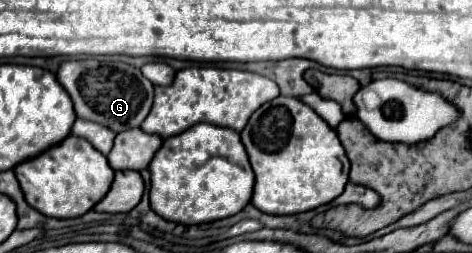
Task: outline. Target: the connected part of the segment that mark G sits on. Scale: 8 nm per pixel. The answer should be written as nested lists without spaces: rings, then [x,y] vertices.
[[[86,57],[64,61],[56,73],[60,85],[72,97],[76,115],[82,119],[92,119],[114,133],[140,127],[152,107],[154,85],[144,79],[138,67],[122,61],[110,61],[106,57]]]

